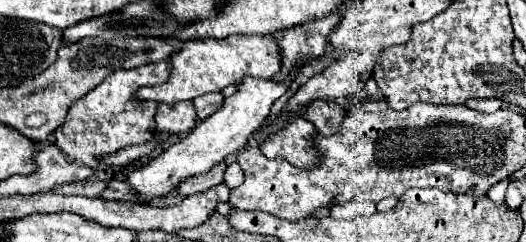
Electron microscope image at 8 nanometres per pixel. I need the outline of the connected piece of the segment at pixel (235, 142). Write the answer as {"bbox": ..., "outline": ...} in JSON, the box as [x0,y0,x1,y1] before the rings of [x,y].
{"bbox":[126,78,290,202],"outline":[[[244,78],[244,82],[238,86],[238,92],[234,96],[226,98],[224,106],[216,114],[208,116],[186,138],[172,144],[160,156],[150,160],[146,166],[134,170],[126,178],[130,188],[136,192],[136,198],[132,202],[142,202],[142,198],[144,198],[144,202],[150,202],[154,198],[168,196],[168,194],[176,192],[180,182],[184,182],[186,178],[206,174],[214,164],[222,162],[228,154],[242,150],[246,146],[250,134],[254,134],[260,128],[264,118],[270,114],[272,104],[288,90],[288,86],[290,86],[288,80],[284,84],[276,84],[272,80]]]}

